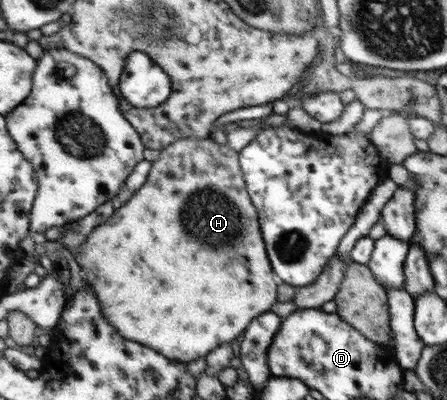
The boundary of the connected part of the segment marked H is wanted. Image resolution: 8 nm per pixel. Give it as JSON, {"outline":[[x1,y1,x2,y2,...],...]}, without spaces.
{"outline":[[221,138,178,139,177,142,160,150,158,159,150,162,148,176,142,187,114,211,104,223,95,227,92,233,86,236,82,246,78,246,74,254,70,254,70,260,74,260,80,267,80,274,90,289,98,295,98,303,102,303,102,315,106,315,106,321,116,329,120,337,136,341,136,343,146,343,146,347,154,347,154,351,158,351,160,355,175,359,177,362,190,363,198,357,204,358,217,345,236,339,242,331,245,331,244,327,248,327,257,315,270,309,270,305,277,300,278,280,270,267,263,239,260,237,256,208,252,205,245,189,240,157]]}

